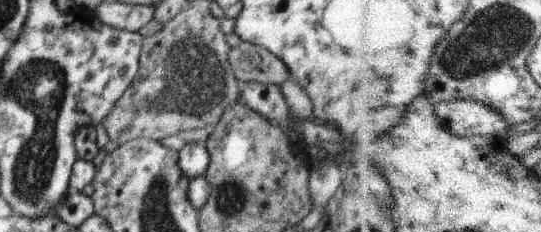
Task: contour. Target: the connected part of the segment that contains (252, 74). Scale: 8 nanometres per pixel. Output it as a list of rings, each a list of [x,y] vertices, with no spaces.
[[[241,41],[238,46],[231,47],[228,58],[236,79],[241,83],[282,85],[291,79],[283,62],[262,46]]]

